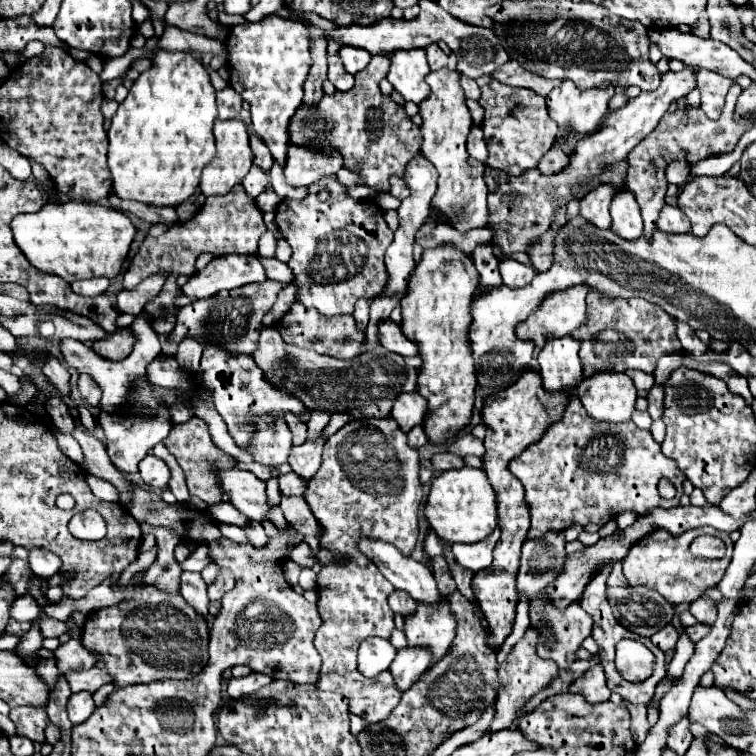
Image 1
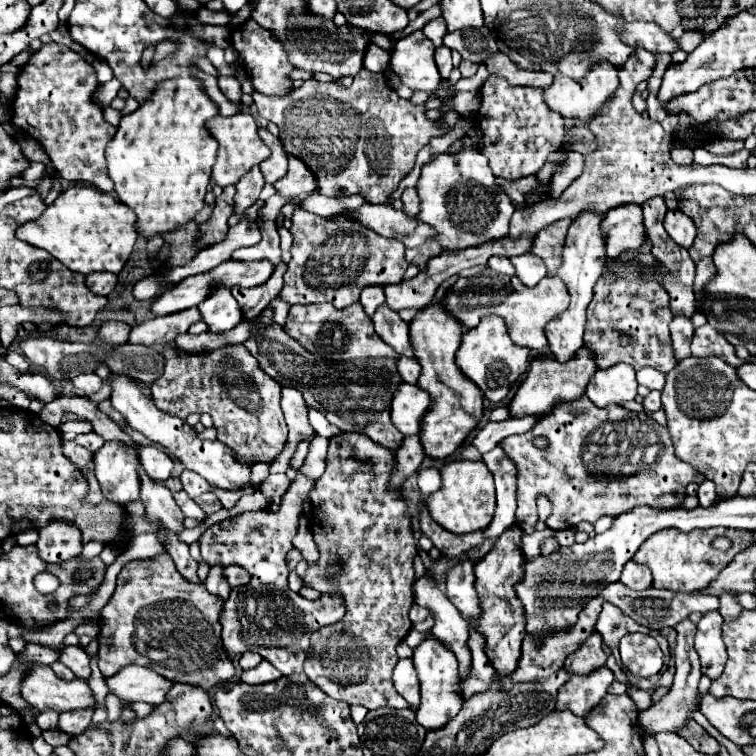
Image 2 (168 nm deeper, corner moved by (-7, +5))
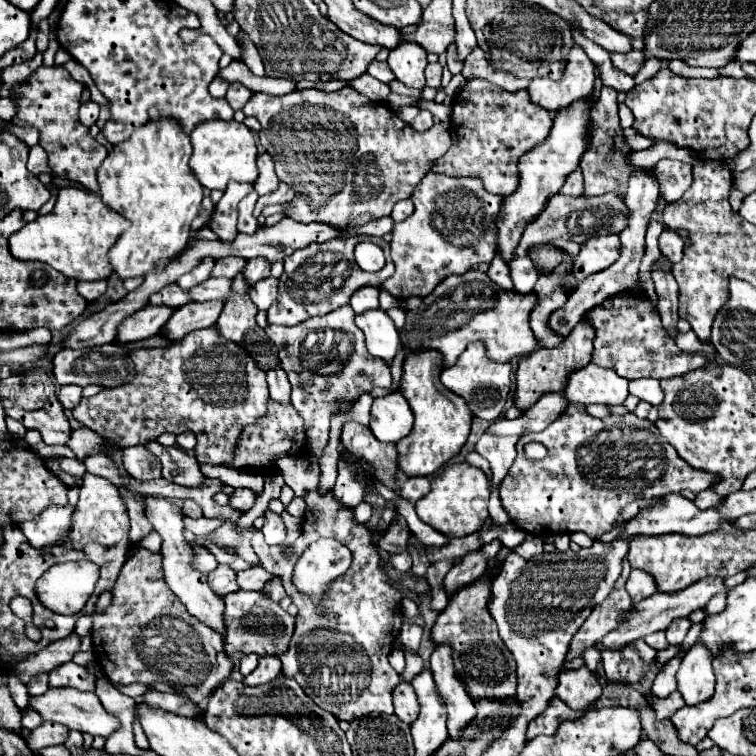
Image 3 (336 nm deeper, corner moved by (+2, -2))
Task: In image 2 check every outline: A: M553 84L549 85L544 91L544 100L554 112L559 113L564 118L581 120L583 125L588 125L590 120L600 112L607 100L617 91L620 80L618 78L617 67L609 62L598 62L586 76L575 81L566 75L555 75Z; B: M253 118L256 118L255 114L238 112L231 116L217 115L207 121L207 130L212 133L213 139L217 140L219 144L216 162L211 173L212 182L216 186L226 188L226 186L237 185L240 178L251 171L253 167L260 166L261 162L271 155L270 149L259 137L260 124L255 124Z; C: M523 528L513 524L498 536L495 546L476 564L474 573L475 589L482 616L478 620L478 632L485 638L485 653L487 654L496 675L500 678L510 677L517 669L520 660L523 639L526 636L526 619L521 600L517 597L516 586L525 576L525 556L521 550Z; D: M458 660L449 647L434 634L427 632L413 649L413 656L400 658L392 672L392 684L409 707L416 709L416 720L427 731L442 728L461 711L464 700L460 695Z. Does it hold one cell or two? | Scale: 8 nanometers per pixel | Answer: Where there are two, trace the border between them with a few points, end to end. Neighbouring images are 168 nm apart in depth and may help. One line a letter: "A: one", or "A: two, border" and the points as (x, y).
A: one
B: one
C: one
D: two, border (412, 657), (413, 666), (417, 673), (419, 691), (419, 702), (416, 709)

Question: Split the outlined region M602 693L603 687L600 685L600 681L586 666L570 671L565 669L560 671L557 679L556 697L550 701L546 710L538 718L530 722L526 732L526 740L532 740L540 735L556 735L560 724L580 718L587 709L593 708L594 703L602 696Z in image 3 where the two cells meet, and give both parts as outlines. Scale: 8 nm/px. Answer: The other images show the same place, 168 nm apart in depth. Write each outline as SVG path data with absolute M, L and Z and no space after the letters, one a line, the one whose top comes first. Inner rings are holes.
M586 666L570 671L564 669L558 674L556 698L574 711L586 712L593 708L602 693L600 681Z
M554 697L546 707L546 710L528 725L526 740L532 740L540 735L556 735L560 724L568 720L576 720L584 713L584 711L574 711L564 701Z

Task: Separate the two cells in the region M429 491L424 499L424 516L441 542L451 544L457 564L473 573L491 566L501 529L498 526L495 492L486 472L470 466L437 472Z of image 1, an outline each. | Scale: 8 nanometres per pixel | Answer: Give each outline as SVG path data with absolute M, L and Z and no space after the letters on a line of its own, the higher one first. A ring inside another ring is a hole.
M465 466L437 472L424 499L424 516L441 542L473 544L491 535L498 526L494 489L483 469Z
M496 526L488 537L473 544L451 544L452 553L457 564L462 565L473 573L487 569L492 564L493 550L501 536L501 529Z

